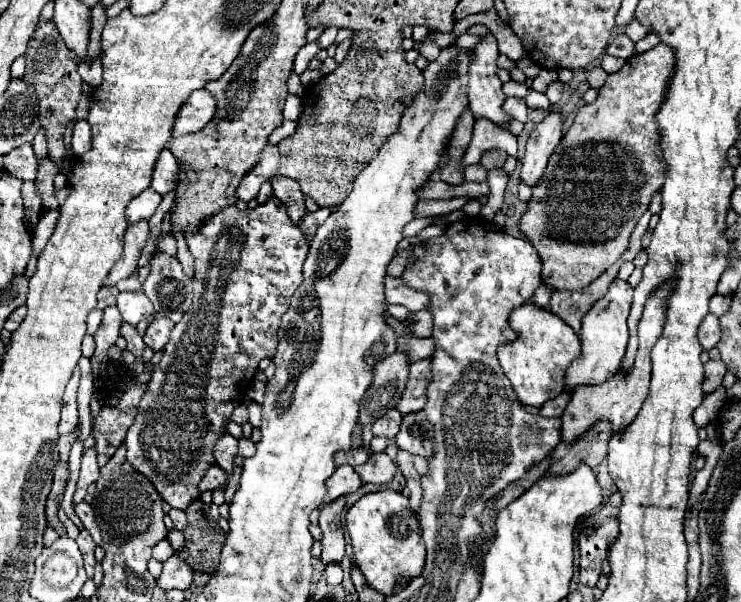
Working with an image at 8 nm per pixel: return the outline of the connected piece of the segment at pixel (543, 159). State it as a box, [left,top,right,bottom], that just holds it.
[520,110,562,186]

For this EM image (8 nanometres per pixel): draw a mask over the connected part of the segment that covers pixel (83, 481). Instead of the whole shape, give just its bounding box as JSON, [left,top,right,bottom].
[76,448,100,492]

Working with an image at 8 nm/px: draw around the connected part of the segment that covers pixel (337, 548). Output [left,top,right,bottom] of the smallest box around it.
[320,496,346,564]

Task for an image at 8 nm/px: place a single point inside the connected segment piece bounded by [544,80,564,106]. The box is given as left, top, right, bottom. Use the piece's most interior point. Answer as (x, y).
(554, 91)

